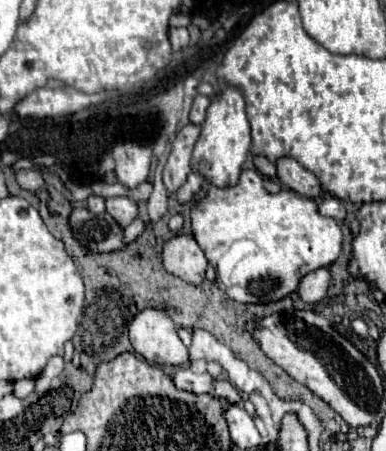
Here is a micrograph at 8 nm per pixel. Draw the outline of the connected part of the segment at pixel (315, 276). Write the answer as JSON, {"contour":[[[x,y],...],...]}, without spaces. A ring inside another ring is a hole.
{"contour":[[[317,269],[307,273],[299,283],[299,297],[305,303],[319,303],[331,285],[331,273],[327,269]]]}

